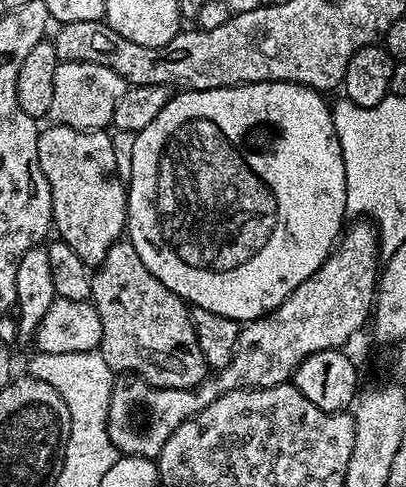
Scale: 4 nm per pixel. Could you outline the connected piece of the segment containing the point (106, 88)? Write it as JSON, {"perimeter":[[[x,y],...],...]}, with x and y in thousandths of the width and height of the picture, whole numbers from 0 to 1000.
{"perimeter":[[[148,125],[135,144],[135,187],[118,244],[197,271],[259,267],[278,253],[283,218],[310,185],[308,162],[264,136],[234,127]]]}

